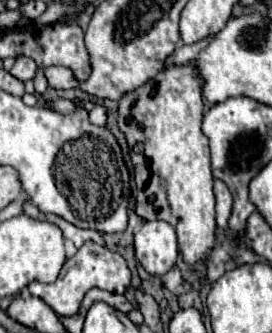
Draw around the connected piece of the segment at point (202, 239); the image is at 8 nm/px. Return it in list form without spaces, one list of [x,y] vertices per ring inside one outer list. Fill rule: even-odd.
[[[194,65],[166,67],[152,81],[138,87],[134,93],[126,93],[118,107],[118,127],[126,133],[130,157],[134,163],[136,181],[136,213],[146,219],[162,219],[176,229],[178,251],[184,263],[208,261],[216,243],[216,213],[214,213],[214,191],[210,171],[210,149],[208,137],[200,131],[202,125],[202,79]]]

